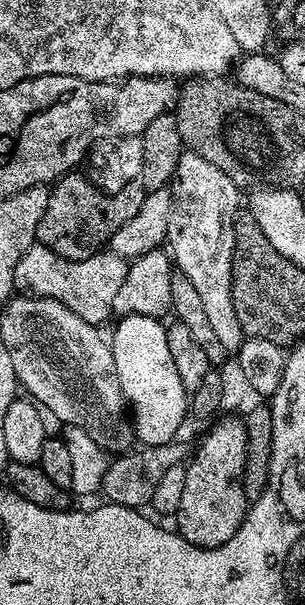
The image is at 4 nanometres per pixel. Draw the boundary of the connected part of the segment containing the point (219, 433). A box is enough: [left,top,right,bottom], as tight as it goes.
[174,417,250,547]

